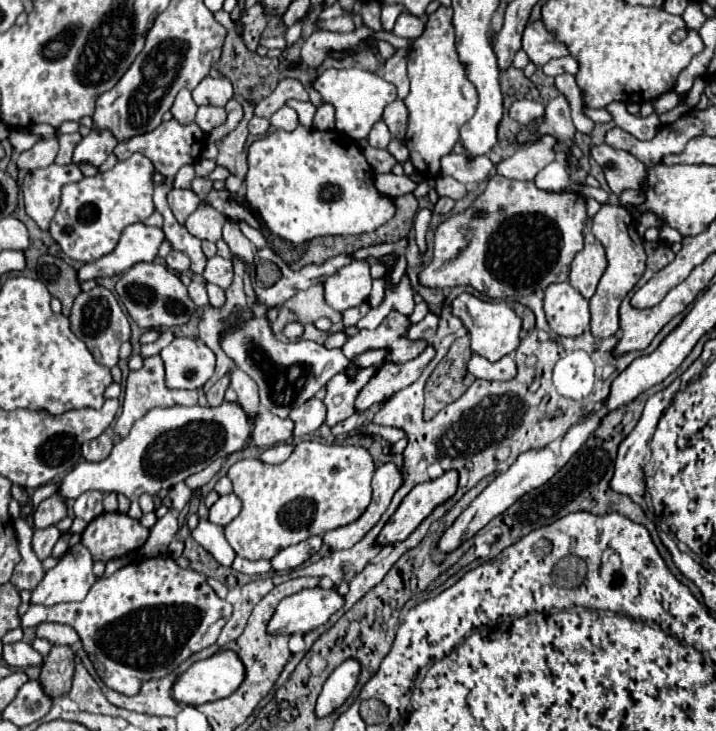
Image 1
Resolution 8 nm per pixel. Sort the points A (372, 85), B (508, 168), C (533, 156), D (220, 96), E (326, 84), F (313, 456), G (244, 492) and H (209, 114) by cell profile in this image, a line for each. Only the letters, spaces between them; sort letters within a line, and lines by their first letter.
A E
B C
D
F G
H

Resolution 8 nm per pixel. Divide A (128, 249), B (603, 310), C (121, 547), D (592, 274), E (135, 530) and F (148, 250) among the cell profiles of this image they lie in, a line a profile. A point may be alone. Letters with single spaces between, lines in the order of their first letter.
A F
B
C E
D

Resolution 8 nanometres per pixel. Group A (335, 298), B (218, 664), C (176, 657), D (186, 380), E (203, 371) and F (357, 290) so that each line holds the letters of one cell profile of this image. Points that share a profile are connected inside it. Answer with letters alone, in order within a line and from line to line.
A F
B
C
D E

